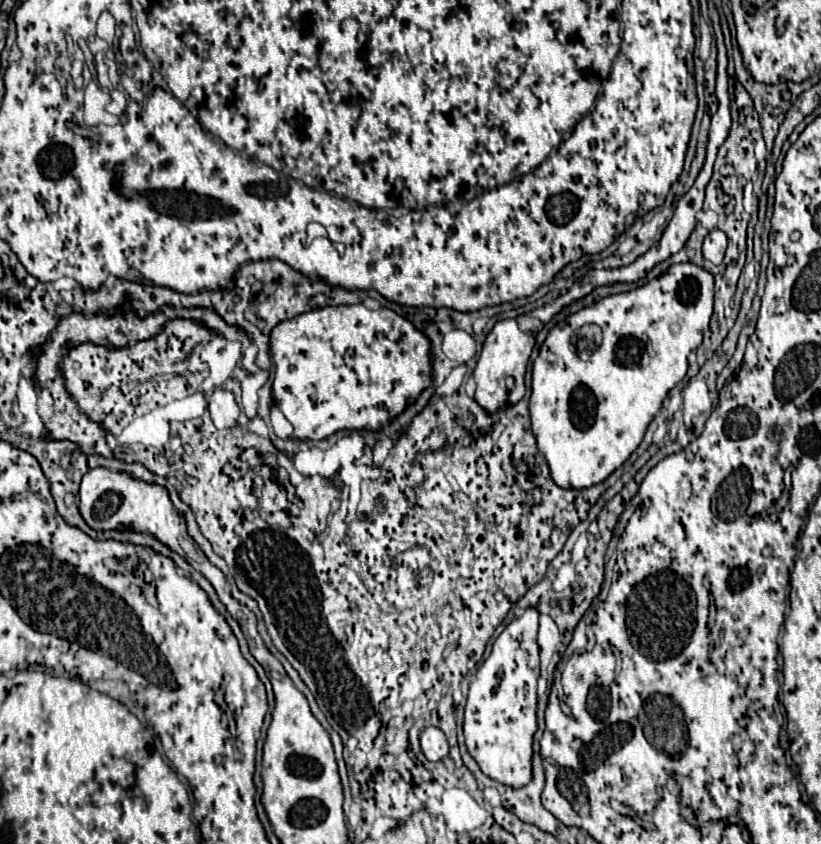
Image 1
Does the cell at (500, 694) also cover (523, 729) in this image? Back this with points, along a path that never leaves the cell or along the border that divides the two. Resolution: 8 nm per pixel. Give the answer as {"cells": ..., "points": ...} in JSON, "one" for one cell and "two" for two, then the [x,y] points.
{"cells":"one","points":[[521,722]]}

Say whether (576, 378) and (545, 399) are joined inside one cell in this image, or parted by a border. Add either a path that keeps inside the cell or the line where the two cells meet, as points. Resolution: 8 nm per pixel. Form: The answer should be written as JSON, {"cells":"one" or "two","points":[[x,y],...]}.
{"cells":"one","points":[[552,394]]}

